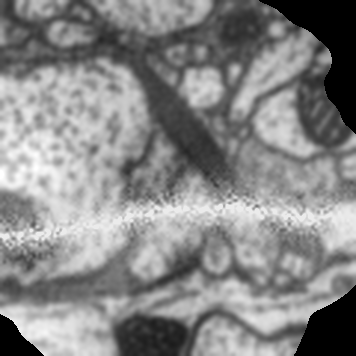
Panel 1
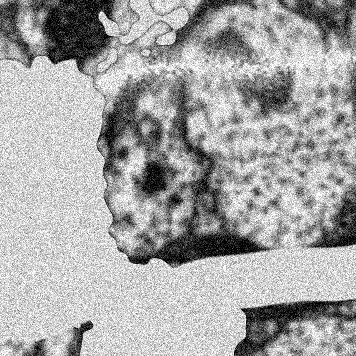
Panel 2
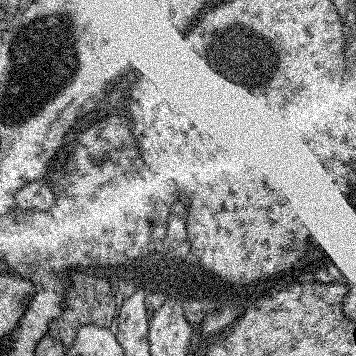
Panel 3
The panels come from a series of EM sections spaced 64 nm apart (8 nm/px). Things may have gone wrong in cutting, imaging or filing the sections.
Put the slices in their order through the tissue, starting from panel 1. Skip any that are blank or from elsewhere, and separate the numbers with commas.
1, 3, 2

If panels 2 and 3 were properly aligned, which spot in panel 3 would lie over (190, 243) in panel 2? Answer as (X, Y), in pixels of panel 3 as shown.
(159, 266)

